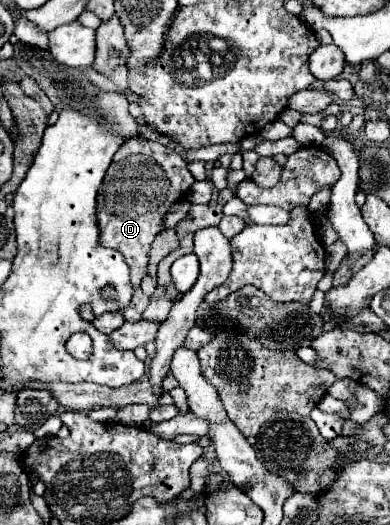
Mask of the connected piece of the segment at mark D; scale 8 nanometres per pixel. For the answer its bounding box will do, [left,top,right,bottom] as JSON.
[98,135,194,321]

